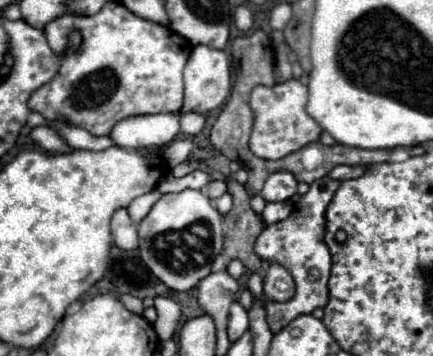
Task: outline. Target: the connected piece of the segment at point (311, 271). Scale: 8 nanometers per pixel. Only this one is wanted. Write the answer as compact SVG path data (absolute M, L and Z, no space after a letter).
M323 177L311 183L309 191L299 197L295 203L293 213L279 223L267 225L261 237L255 241L255 253L269 261L269 257L283 265L285 269L291 271L295 279L295 295L293 299L285 303L267 303L267 323L273 333L279 333L283 327L287 327L295 317L299 315L309 315L315 309L323 309L329 303L329 275L331 275L331 253L329 247L325 245L325 229L327 229L327 219L325 211L333 199L333 193L337 193L339 181L331 177Z

